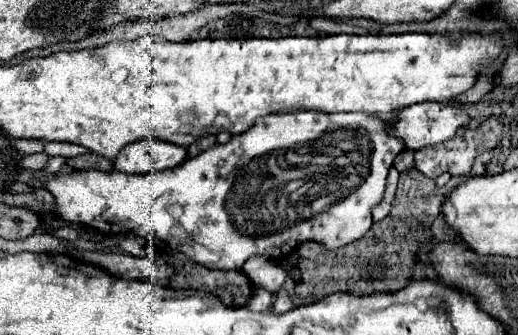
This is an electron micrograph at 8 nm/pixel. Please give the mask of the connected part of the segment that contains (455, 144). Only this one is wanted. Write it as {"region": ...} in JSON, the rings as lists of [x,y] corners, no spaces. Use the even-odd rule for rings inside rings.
{"region":[[[488,119],[486,123],[482,123],[482,127],[478,129],[460,129],[452,139],[448,139],[446,143],[440,145],[432,145],[432,147],[424,147],[420,151],[416,151],[416,169],[422,171],[424,175],[436,179],[442,173],[450,173],[450,175],[462,175],[468,173],[472,163],[476,161],[478,155],[494,149],[502,139],[502,123],[498,119]]]}

